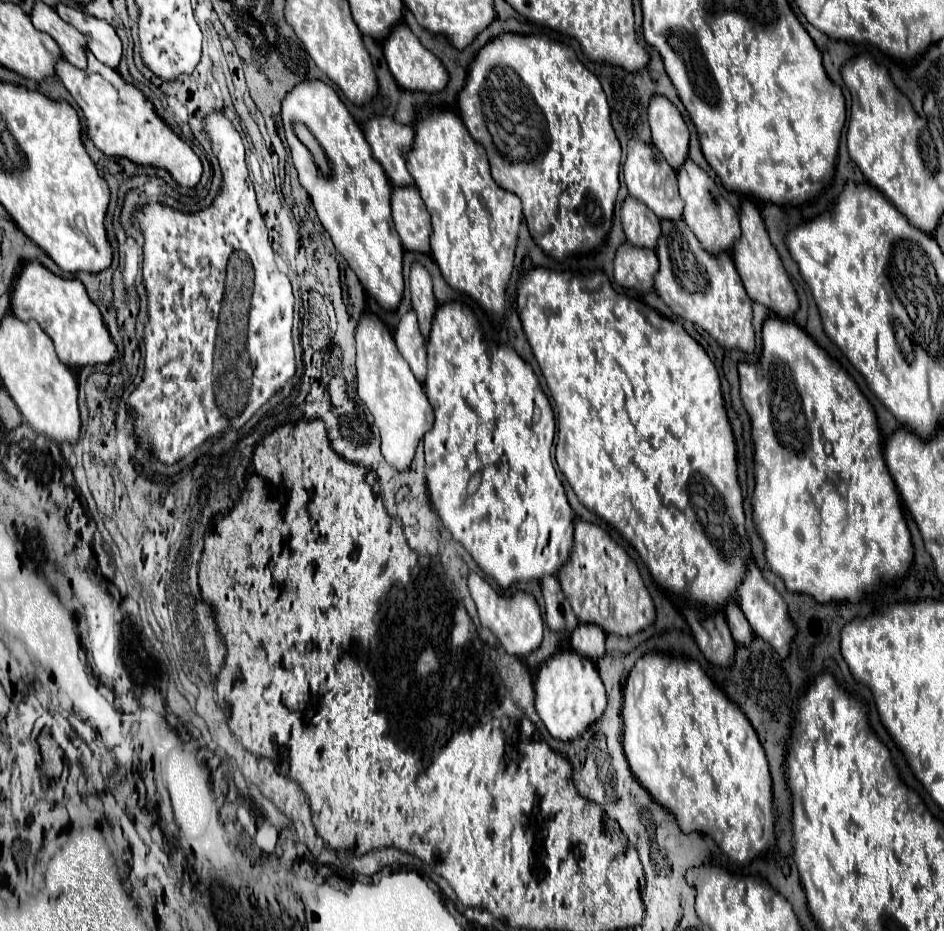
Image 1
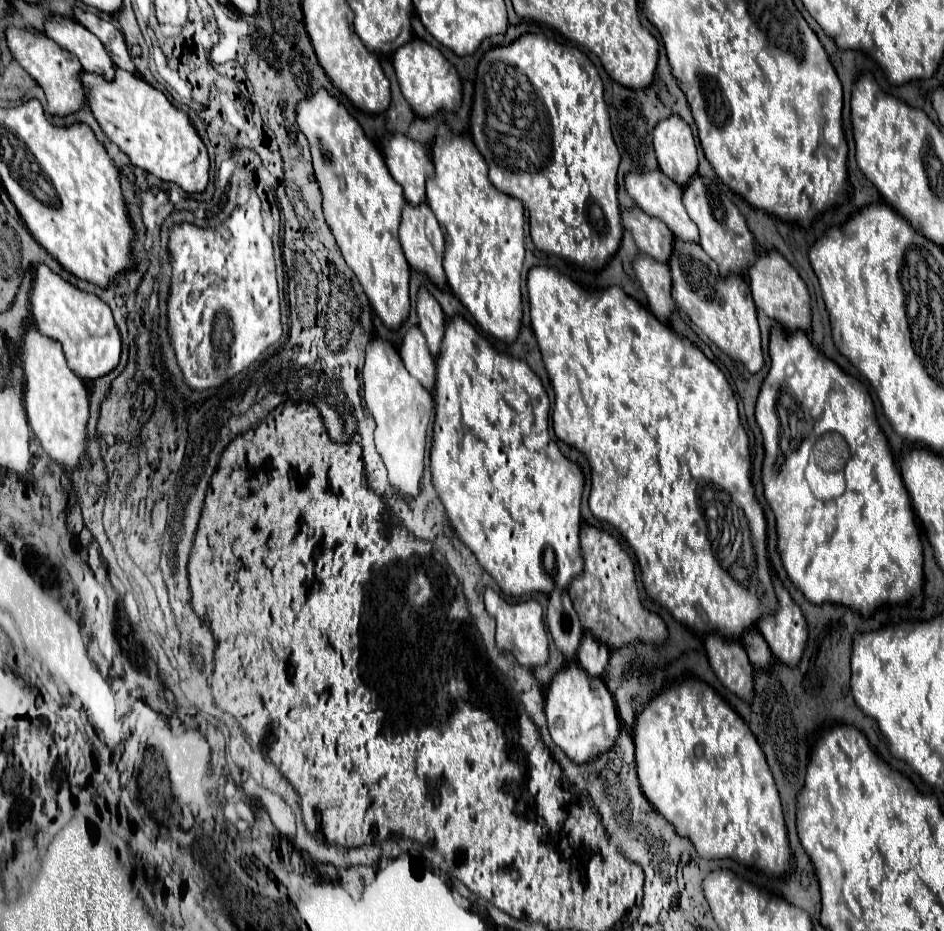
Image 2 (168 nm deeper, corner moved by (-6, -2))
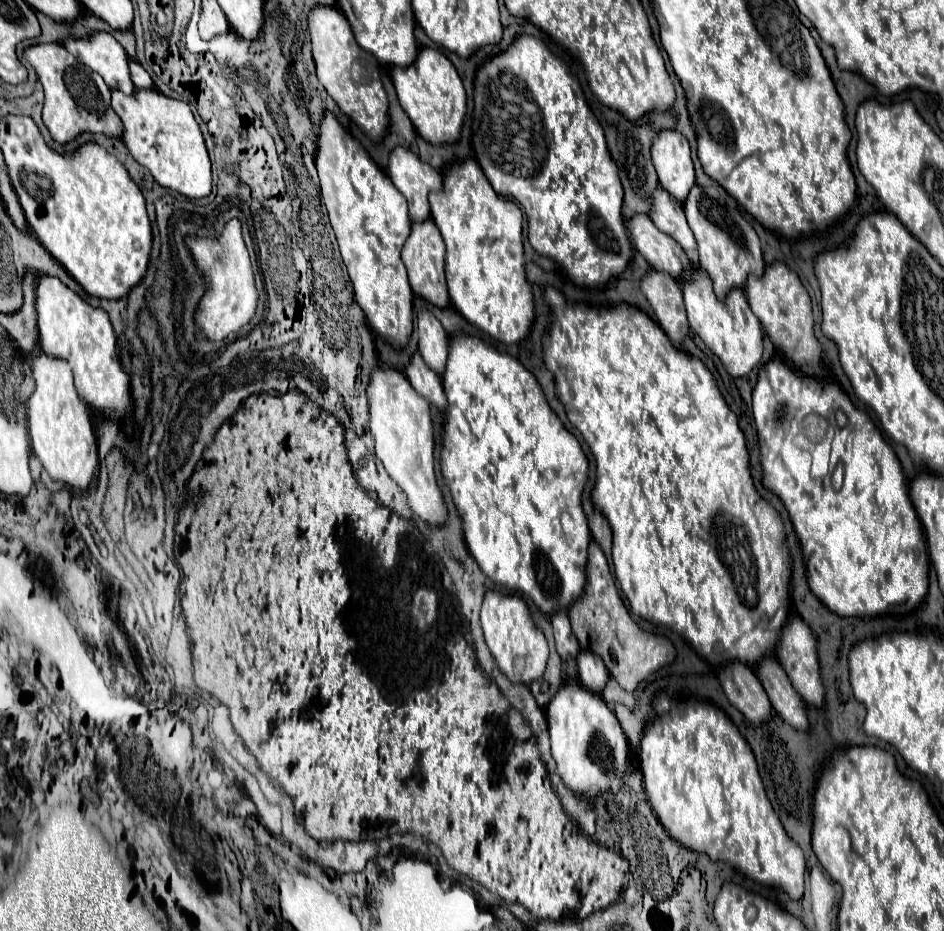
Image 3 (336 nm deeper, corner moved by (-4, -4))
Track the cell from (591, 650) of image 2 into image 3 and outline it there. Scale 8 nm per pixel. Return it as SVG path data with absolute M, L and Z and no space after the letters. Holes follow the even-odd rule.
M579 651L577 667L579 667L581 685L595 693L601 693L609 679L609 671L607 671L603 659L591 651Z

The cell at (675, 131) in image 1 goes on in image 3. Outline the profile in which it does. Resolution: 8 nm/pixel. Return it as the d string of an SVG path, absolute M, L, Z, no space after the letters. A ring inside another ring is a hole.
M661 129L653 141L651 159L661 187L683 203L695 185L691 147L685 135L677 129Z

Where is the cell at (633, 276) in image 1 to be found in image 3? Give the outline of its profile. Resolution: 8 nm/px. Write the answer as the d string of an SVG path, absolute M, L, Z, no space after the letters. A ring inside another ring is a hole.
M649 269L641 279L641 291L655 311L661 329L667 333L673 345L679 347L689 333L679 281L671 275Z

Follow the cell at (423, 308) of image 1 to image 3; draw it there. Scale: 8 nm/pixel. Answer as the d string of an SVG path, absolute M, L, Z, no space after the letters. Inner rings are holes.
M421 309L419 311L419 353L437 375L441 375L445 369L447 341L449 341L449 335L445 333L439 319L427 309Z

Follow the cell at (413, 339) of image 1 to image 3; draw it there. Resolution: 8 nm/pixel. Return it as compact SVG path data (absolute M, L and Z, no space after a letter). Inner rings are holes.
M419 353L411 355L411 361L405 369L405 375L421 397L425 397L439 411L445 411L447 399L445 399L445 393L443 393L441 377L433 369L427 367L427 363L423 361L423 357Z

